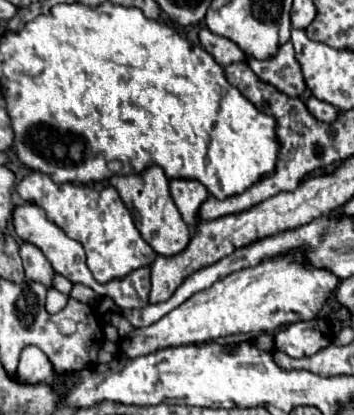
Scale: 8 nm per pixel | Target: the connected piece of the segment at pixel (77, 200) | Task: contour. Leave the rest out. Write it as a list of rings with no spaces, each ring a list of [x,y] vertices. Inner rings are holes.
[[[35,171],[17,183],[17,193],[23,201],[39,205],[51,223],[85,247],[87,265],[99,283],[123,279],[123,275],[131,275],[131,271],[137,271],[139,267],[151,267],[155,261],[157,253],[141,239],[129,209],[111,185],[95,191],[83,183],[55,183],[49,175]]]

